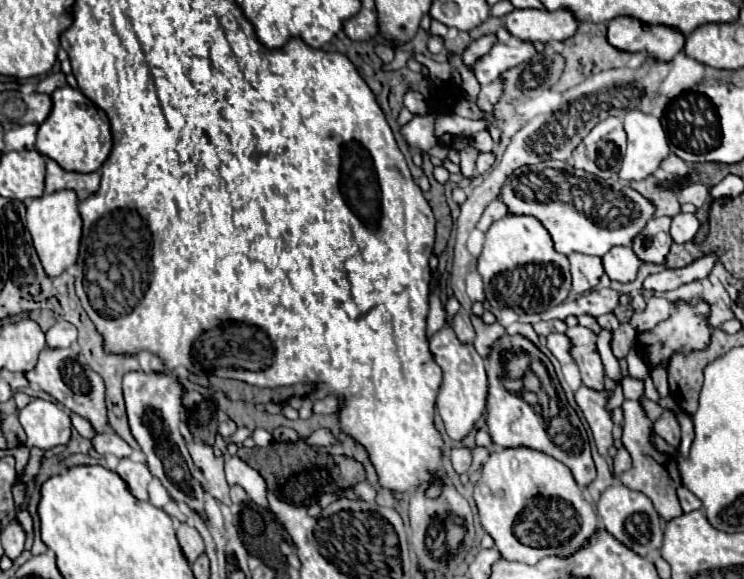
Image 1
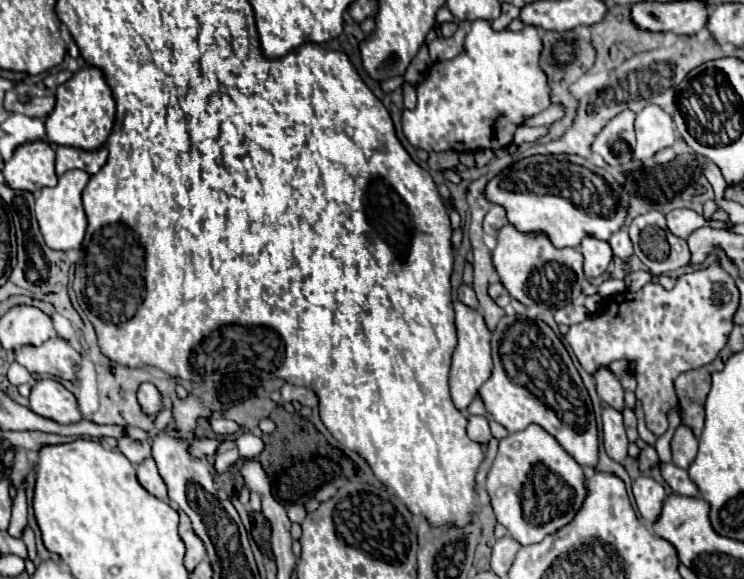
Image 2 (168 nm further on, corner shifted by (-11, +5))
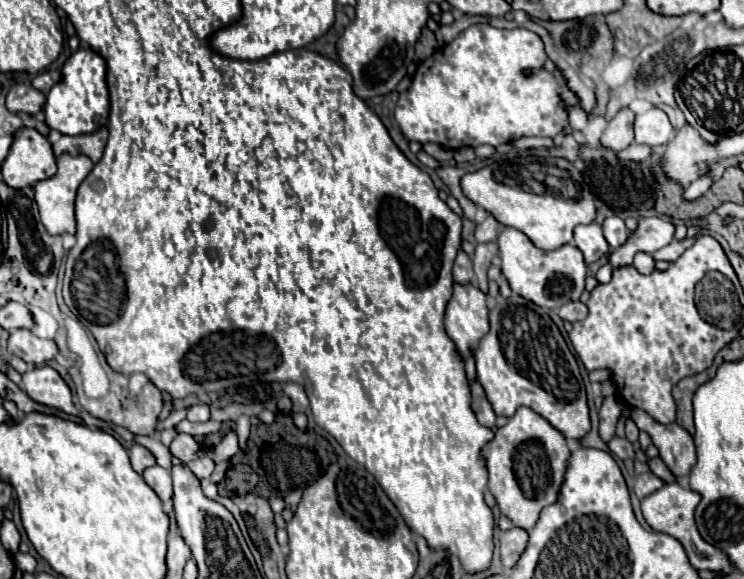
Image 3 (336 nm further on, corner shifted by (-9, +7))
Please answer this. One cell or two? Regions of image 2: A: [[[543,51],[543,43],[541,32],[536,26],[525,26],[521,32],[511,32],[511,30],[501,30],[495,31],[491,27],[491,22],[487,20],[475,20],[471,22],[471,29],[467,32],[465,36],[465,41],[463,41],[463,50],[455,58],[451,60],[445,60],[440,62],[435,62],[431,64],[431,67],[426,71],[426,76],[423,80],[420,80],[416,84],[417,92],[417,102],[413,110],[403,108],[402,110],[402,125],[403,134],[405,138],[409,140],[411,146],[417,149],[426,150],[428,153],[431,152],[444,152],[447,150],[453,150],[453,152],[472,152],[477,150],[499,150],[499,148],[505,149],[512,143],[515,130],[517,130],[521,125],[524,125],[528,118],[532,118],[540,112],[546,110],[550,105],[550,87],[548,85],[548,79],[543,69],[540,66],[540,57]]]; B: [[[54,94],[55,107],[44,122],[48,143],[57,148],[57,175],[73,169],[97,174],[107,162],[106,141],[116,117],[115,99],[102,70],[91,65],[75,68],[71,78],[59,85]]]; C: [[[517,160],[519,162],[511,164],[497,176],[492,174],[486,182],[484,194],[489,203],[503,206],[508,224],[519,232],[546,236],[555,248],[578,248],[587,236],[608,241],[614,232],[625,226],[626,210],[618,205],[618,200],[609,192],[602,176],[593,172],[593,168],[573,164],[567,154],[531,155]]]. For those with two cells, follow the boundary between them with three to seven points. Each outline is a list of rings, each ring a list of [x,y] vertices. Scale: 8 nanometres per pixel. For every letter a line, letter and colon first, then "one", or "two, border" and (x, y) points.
A: one
B: two, border (105, 145), (101, 145), (96, 150), (81, 149), (72, 145), (57, 144), (55, 146)
C: one

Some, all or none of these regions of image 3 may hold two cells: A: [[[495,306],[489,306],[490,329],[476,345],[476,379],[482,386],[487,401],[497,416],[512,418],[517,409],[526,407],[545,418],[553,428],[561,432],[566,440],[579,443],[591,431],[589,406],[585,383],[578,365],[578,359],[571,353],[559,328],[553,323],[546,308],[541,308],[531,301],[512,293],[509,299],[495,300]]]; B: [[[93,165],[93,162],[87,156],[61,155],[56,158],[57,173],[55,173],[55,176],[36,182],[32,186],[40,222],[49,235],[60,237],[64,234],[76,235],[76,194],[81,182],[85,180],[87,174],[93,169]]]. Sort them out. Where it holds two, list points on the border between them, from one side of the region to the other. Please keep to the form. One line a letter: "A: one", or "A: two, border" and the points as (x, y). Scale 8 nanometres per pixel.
A: one
B: one

